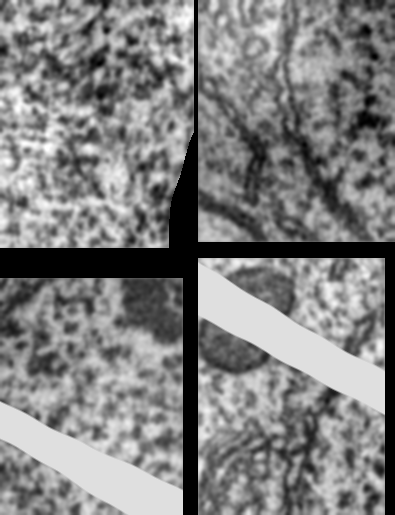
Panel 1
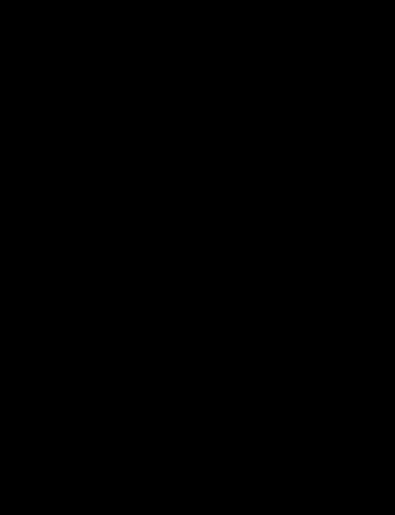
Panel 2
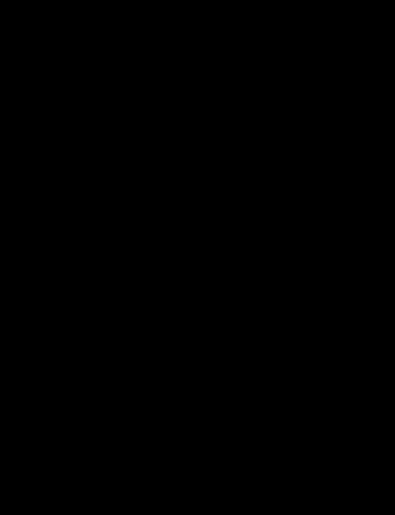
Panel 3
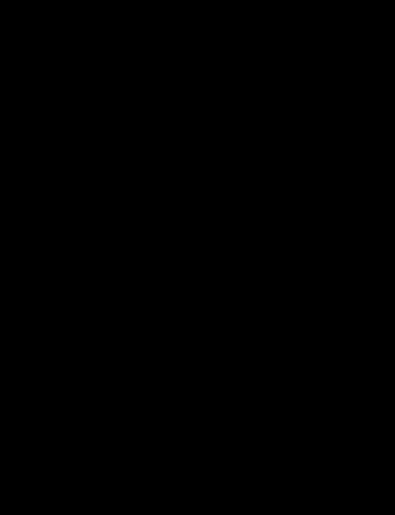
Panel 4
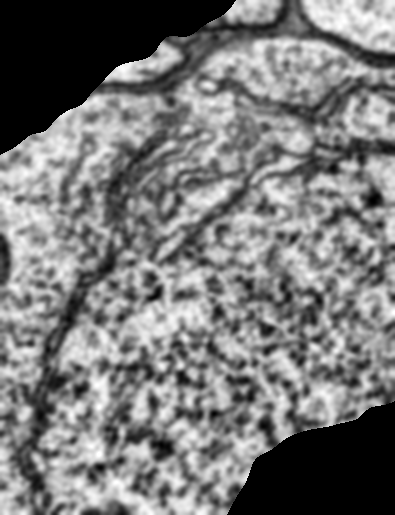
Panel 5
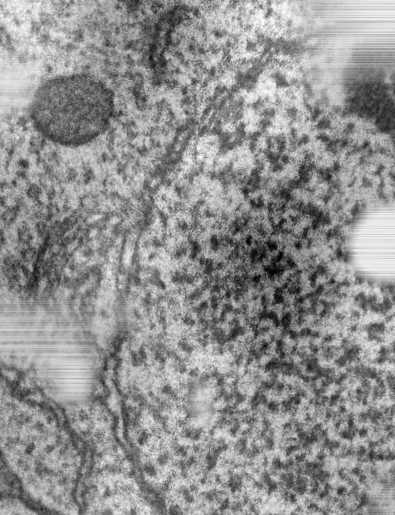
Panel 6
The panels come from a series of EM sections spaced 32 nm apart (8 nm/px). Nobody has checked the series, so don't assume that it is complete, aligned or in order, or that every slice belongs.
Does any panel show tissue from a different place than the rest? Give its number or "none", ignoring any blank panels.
none

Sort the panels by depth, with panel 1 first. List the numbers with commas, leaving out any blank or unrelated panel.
1, 6, 5

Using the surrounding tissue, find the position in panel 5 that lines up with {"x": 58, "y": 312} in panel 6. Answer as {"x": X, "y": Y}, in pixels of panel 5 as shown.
{"x": 181, "y": 159}

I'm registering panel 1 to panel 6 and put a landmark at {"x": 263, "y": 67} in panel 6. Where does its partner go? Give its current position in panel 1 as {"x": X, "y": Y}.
{"x": 42, "y": 284}

